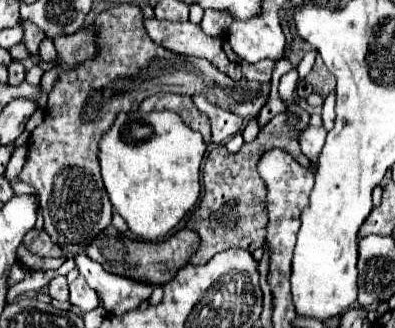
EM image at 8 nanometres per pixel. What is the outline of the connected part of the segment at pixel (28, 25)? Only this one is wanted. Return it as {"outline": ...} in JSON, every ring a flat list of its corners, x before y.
{"outline":[[21,21,21,25,23,25,23,31,25,31,23,45,27,47,27,51,29,51,31,57,37,57,39,43,45,39,45,33,35,23,31,23,31,21]]}

